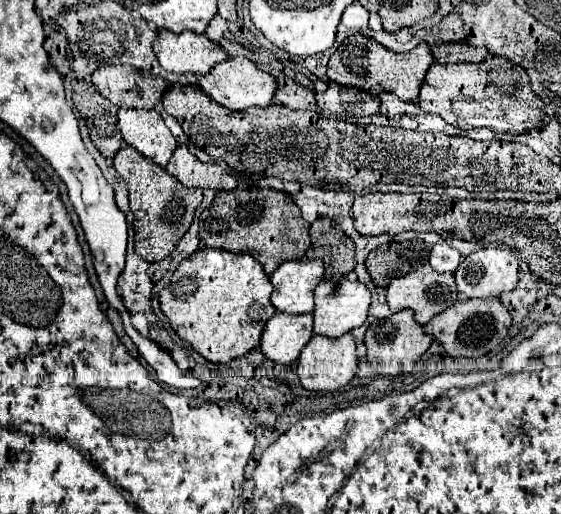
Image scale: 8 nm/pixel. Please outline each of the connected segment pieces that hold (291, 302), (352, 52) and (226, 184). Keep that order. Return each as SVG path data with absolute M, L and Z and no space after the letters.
M289 260L283 262L273 274L271 302L285 314L309 314L313 312L313 290L323 280L321 260Z
M353 34L347 40L343 40L341 46L331 54L329 64L327 64L327 76L329 80L341 86L357 88L371 96L377 96L381 92L393 92L405 102L417 102L419 88L431 64L433 64L433 56L425 42L417 44L411 52L395 54L383 48L373 38L367 38L363 34Z
M181 144L173 152L165 170L187 188L199 186L199 188L213 188L213 190L233 190L237 186L237 180L231 174L227 174L217 164L205 164L197 160L185 144Z

